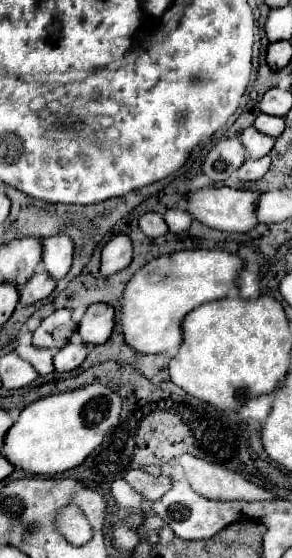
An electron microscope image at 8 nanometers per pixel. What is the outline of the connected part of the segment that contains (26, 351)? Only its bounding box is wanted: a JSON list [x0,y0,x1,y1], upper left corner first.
[17,344,55,376]

